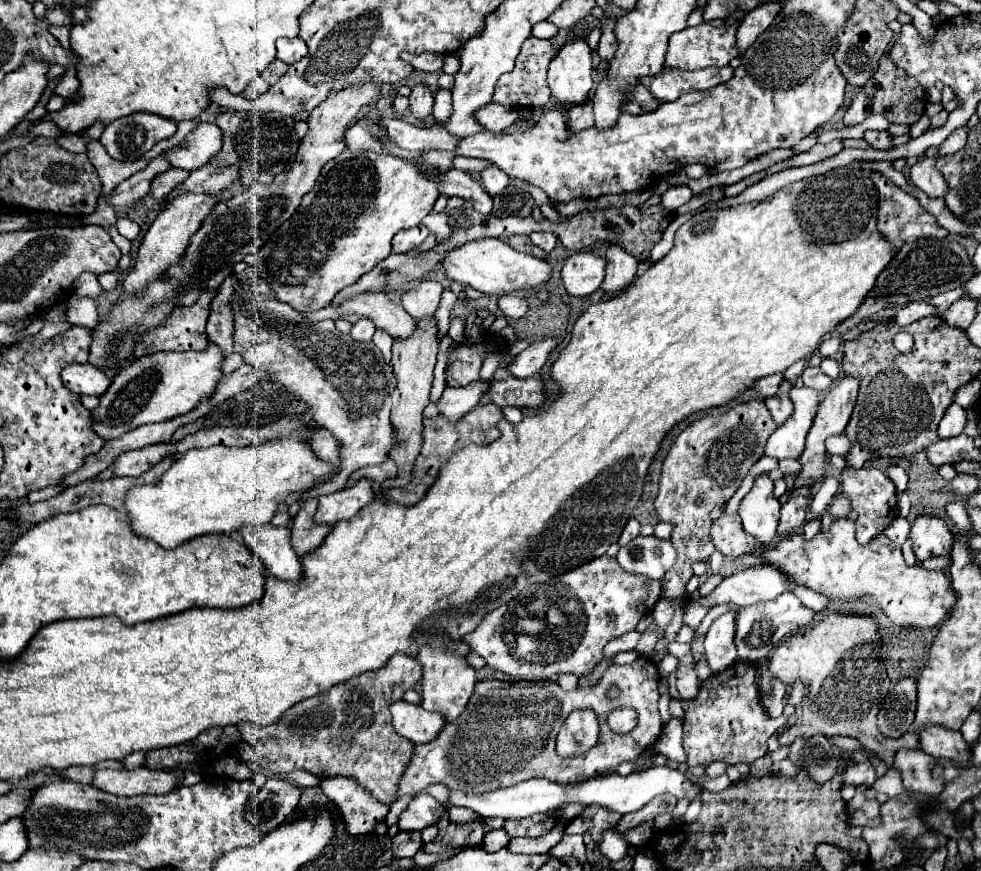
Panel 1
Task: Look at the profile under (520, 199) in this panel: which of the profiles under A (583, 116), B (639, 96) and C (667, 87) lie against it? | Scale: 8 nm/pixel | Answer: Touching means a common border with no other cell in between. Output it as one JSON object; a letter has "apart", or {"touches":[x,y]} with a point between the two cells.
{"A":"apart","B":"apart","C":"apart"}

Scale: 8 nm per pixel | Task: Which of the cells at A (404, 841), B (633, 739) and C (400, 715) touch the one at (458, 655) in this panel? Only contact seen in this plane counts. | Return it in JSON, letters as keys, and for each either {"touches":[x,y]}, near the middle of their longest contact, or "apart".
{"A":"apart","B":{"touches":[465,706]},"C":{"touches":[434,711]}}

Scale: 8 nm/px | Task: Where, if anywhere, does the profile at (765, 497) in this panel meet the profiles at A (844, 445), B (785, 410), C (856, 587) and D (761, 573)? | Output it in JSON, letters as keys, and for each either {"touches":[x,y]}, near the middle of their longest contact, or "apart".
{"A":"apart","B":"apart","C":{"touches":[748,532]},"D":"apart"}

